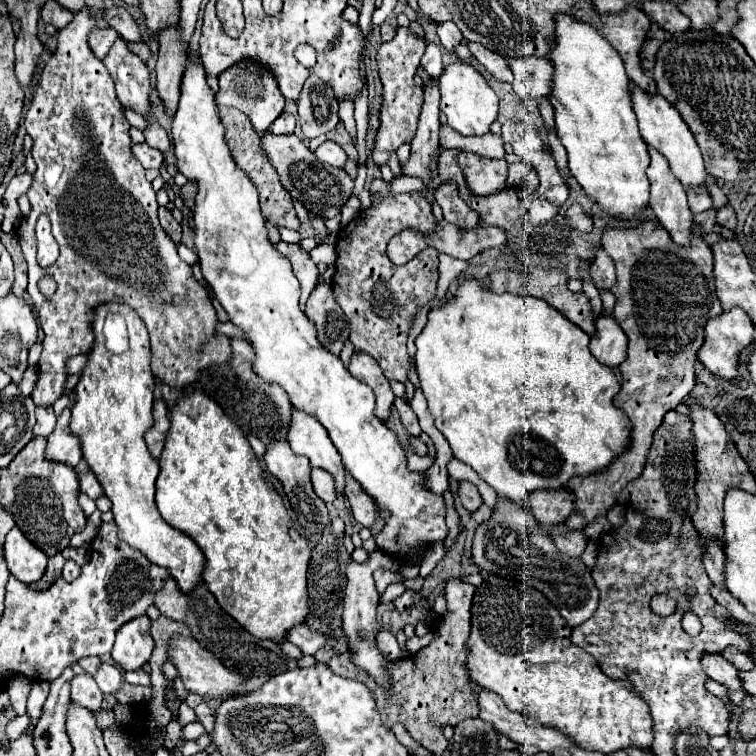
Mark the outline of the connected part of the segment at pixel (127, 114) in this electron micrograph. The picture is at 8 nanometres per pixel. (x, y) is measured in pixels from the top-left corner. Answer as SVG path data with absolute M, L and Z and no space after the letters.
M122 108L122 114L124 114L124 118L130 120L130 126L136 126L138 130L144 130L144 128L146 128L144 116L138 114L136 110L132 110L132 108Z

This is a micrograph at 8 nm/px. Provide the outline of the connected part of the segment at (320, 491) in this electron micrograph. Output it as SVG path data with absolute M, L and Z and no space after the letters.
M312 468L312 484L314 484L314 492L326 502L334 502L336 500L336 484L334 478L330 476L330 472L322 470L322 468Z

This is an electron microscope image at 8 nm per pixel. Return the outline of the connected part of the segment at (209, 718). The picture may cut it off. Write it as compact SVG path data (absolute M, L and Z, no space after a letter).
M203 701L195 708L197 720L204 726L208 734L212 734L214 728L214 716L206 701Z

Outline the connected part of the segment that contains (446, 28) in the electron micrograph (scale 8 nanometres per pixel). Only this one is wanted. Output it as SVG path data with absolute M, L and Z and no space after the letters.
M454 22L438 24L438 36L446 50L454 50L454 46L460 44L460 40L462 40L462 32L458 30L458 26Z

